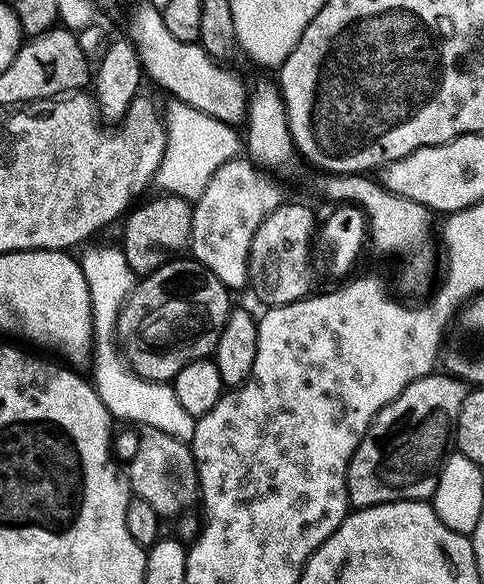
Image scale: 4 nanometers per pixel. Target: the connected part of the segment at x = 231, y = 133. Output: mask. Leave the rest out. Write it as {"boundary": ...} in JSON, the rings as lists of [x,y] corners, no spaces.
{"boundary":[[[176,99],[168,102],[169,110],[166,108],[163,113],[165,122],[165,154],[157,168],[155,185],[158,185],[160,192],[165,195],[183,197],[186,199],[196,199],[207,187],[211,175],[223,167],[223,163],[234,160],[237,154],[237,132],[231,125],[224,125],[219,119],[191,107],[187,103]]]}

